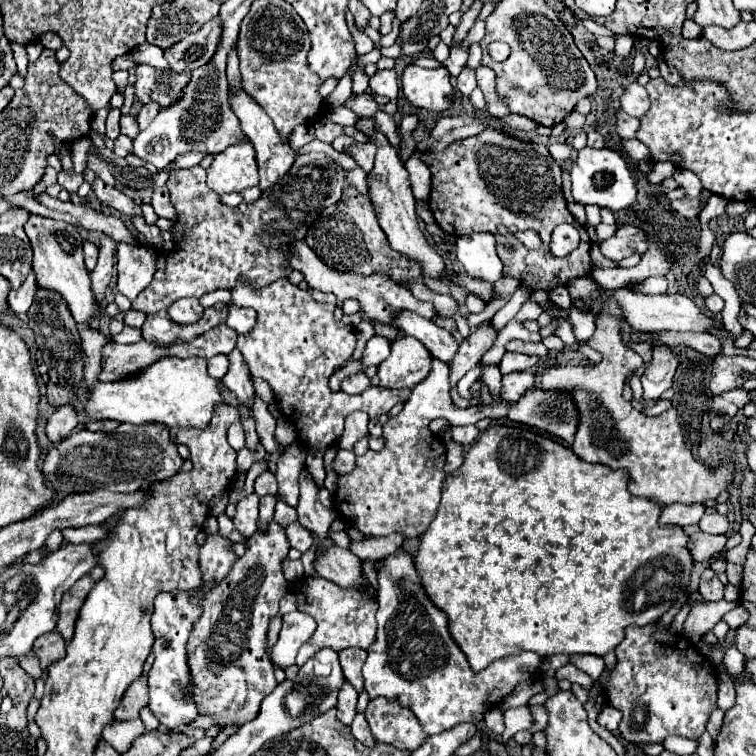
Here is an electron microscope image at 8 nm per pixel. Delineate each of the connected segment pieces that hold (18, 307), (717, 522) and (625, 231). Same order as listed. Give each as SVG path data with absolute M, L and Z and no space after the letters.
M31 272L31 274L25 278L25 282L21 284L21 288L9 292L9 308L11 308L17 316L27 314L29 306L31 306L33 300L35 300L37 288L39 288L39 286L37 286L37 282L35 282L35 274Z
M705 514L705 518L699 522L699 526L707 534L727 534L729 518L723 514Z
M623 224L623 226L617 228L613 238L603 240L599 246L601 246L601 252L607 258L619 262L621 258L627 258L627 256L633 256L633 254L643 256L647 252L647 236L639 226Z

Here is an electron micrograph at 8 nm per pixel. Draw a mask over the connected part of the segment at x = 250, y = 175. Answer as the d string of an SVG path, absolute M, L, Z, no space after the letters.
M249 142L235 144L217 154L207 170L207 186L219 196L241 192L259 184L259 172L255 162L255 150Z

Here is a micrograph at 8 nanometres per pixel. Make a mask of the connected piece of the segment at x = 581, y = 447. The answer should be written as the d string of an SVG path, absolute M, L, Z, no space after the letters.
M609 296L605 310L595 320L597 330L587 340L593 350L601 352L603 360L591 366L565 366L565 360L561 360L559 366L541 374L543 390L567 390L567 394L575 398L575 406L579 406L579 430L571 446L573 452L585 462L599 462L613 470L629 470L629 490L635 496L653 498L661 504L695 504L717 498L733 482L737 468L731 458L733 452L729 452L717 468L701 464L693 450L685 444L675 406L659 416L645 416L623 398L623 380L627 370L635 370L635 366L641 366L643 360L623 342L621 322L625 322L623 310L619 302Z

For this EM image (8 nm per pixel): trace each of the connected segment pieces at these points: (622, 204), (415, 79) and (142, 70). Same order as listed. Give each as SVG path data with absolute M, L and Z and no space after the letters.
M583 148L579 150L579 156L575 160L575 166L571 170L571 190L575 202L587 206L587 204L597 204L601 208L609 208L613 212L629 208L637 200L637 182L627 166L627 162L621 158L619 152L611 148Z
M409 64L401 76L401 88L411 106L425 108L431 112L443 112L455 100L455 92L449 78L451 76L447 68L427 70Z
M137 66L135 68L135 96L141 104L147 102L161 102L161 108L169 106L181 96L181 90L185 82L189 80L187 72L185 76L165 76L161 70L151 68L151 66Z

